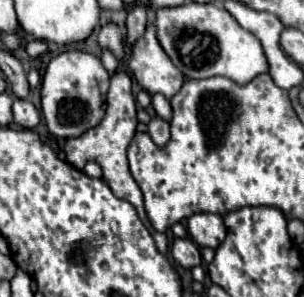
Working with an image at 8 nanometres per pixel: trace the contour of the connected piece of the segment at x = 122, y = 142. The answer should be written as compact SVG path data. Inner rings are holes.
M116 71L110 79L110 91L108 91L108 97L106 97L106 117L102 119L102 123L90 131L86 131L80 139L68 139L64 143L64 153L66 153L66 161L70 165L74 165L76 169L84 169L84 165L88 161L96 161L102 171L104 171L104 181L108 183L108 187L112 189L112 193L124 201L130 201L136 211L138 211L138 217L140 221L146 225L146 229L150 231L150 235L154 237L156 241L156 247L160 253L166 253L168 251L168 239L164 233L152 229L148 217L146 217L146 211L144 211L144 199L142 199L142 191L140 187L136 185L130 169L128 169L128 159L126 159L126 149L136 133L136 125L138 125L138 119L136 119L136 101L134 101L134 95L132 95L132 89L130 89L132 81L126 73L122 71Z

